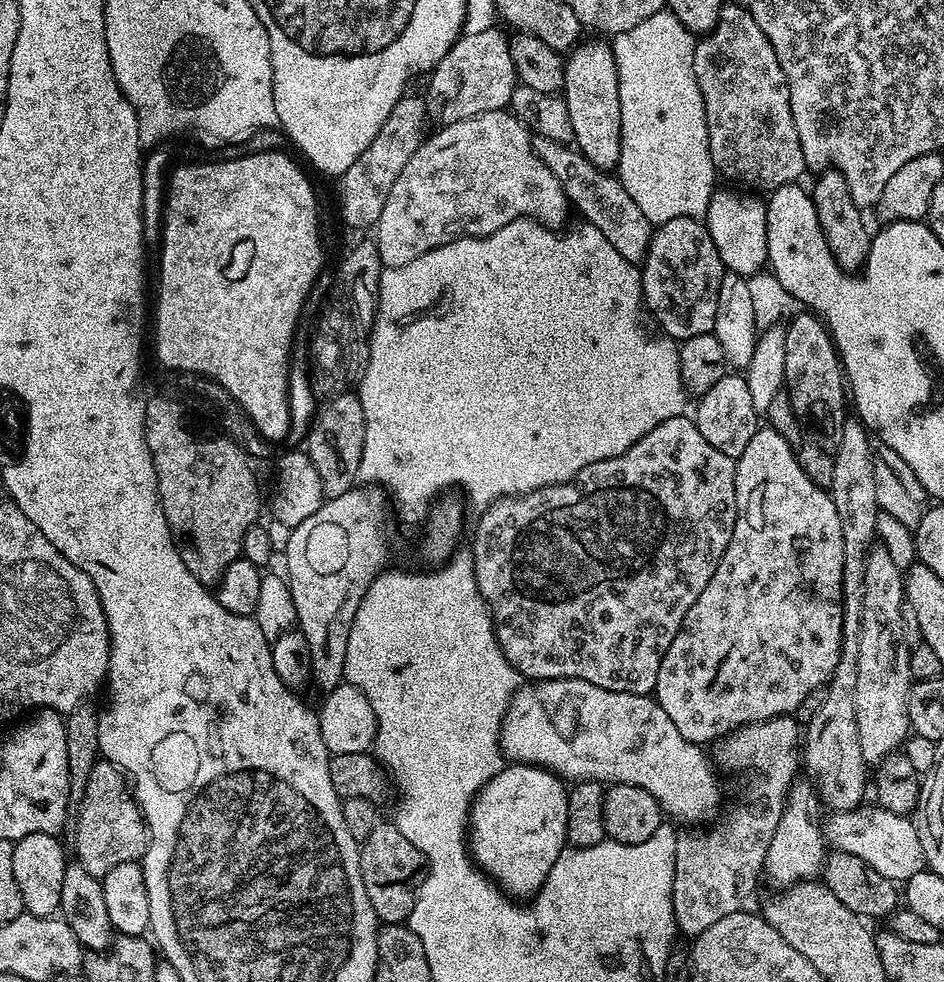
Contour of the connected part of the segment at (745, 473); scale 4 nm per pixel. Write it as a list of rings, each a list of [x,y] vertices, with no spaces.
[[[771,426],[757,427],[754,438],[750,438],[746,450],[742,450],[735,461],[736,521],[732,537],[718,562],[718,570],[714,570],[714,578],[706,582],[706,590],[698,594],[698,602],[686,610],[686,618],[674,642],[670,642],[670,650],[666,650],[662,666],[658,666],[658,682],[654,693],[654,699],[662,706],[662,710],[666,710],[670,722],[678,726],[678,734],[682,734],[682,738],[691,744],[701,746],[708,746],[711,740],[719,741],[728,733],[748,724],[795,713],[795,708],[811,692],[819,693],[831,680],[842,650],[842,522],[838,522],[838,510],[834,510],[829,489],[819,488],[812,481],[810,474],[802,470],[790,442],[786,442],[786,438],[782,438],[782,434],[778,434],[778,430]]]

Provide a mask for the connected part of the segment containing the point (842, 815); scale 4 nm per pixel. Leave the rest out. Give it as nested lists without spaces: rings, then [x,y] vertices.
[[[879,806],[868,807],[852,808],[848,812],[832,812],[829,820],[827,817],[822,824],[825,841],[835,851],[862,858],[878,874],[895,882],[907,882],[914,878],[914,874],[925,871],[926,856],[922,851],[922,840],[921,837],[920,840],[916,837],[916,828],[911,824],[911,819],[907,815],[899,816]]]

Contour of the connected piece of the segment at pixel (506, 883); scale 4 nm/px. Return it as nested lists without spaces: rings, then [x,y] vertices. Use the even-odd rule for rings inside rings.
[[[509,763],[480,788],[470,809],[470,851],[481,870],[488,873],[503,892],[513,898],[531,898],[546,882],[550,870],[566,847],[568,788],[556,773],[537,764]]]

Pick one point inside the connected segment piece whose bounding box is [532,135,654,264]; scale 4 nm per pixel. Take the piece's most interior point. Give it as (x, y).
(602, 199)

